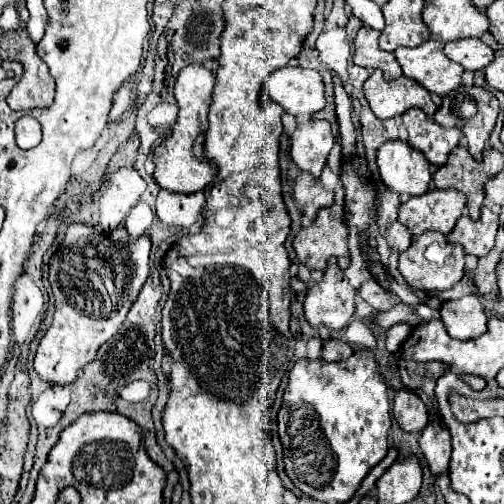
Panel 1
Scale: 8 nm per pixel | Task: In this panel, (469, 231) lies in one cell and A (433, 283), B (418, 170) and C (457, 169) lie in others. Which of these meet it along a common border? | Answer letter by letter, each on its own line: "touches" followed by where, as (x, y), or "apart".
A: touches (456, 243)
B: apart
C: touches (479, 215)

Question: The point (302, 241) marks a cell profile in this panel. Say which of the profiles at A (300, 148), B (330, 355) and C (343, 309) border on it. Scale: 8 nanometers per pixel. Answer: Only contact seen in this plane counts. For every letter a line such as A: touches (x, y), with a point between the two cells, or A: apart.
A: apart
B: apart
C: touches (336, 263)

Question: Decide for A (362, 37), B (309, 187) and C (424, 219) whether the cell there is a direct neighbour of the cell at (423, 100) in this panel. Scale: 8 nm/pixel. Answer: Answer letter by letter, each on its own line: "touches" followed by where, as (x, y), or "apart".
A: touches (383, 75)
B: apart
C: apart

